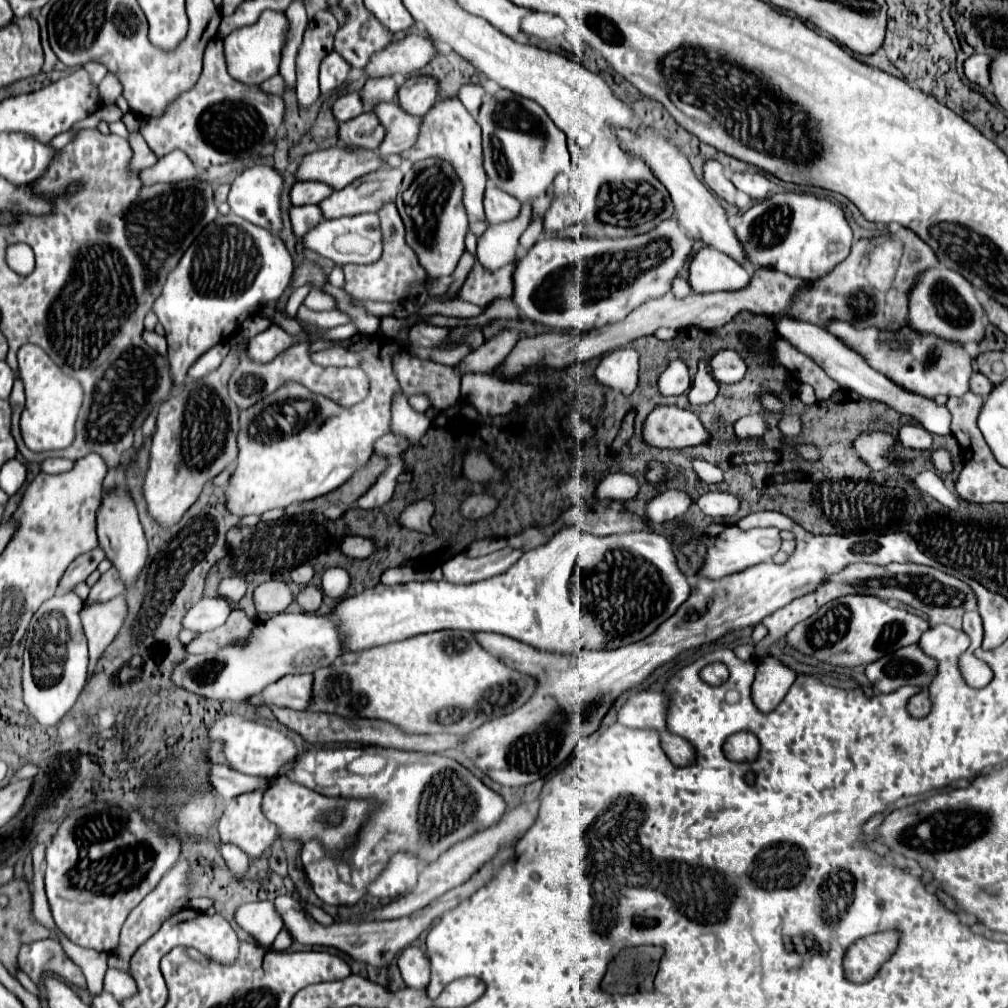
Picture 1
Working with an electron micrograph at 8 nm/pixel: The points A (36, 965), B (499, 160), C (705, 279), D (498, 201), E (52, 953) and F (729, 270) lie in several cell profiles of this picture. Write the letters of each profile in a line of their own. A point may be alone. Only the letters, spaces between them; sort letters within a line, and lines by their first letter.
A E
B
C F
D

